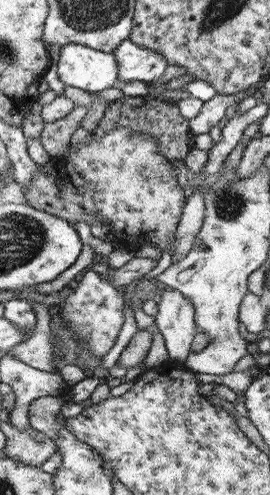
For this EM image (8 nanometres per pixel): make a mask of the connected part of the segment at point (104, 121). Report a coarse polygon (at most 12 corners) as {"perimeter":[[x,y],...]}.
{"perimeter":[[124,96],[108,104],[96,138],[121,124],[154,136],[158,152],[182,161],[190,123],[174,101]]}

